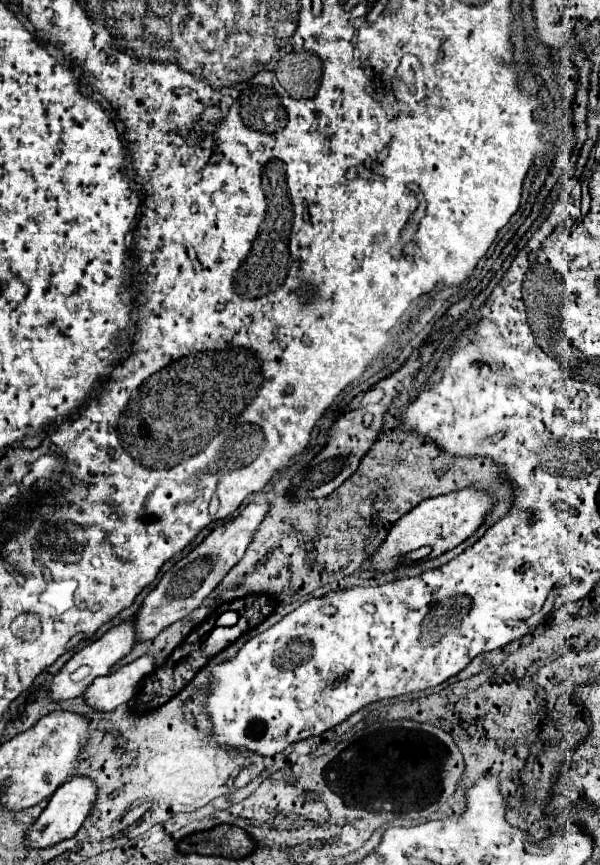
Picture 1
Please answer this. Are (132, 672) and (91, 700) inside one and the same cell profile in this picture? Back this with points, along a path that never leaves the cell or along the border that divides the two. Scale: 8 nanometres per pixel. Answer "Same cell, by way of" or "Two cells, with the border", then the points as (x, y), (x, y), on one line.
Same cell, by way of (106, 696)

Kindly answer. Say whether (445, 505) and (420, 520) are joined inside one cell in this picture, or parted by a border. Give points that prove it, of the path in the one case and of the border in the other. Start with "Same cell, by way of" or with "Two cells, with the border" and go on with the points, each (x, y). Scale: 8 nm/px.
Same cell, by way of (434, 505)

